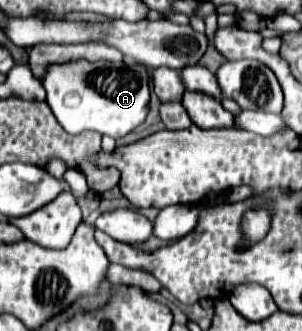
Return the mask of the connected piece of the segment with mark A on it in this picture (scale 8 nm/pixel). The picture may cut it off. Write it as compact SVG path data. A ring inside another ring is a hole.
M84 58L68 60L64 64L46 66L42 86L46 88L48 106L68 134L94 130L104 136L122 138L138 128L148 116L150 70L142 64L88 62Z

